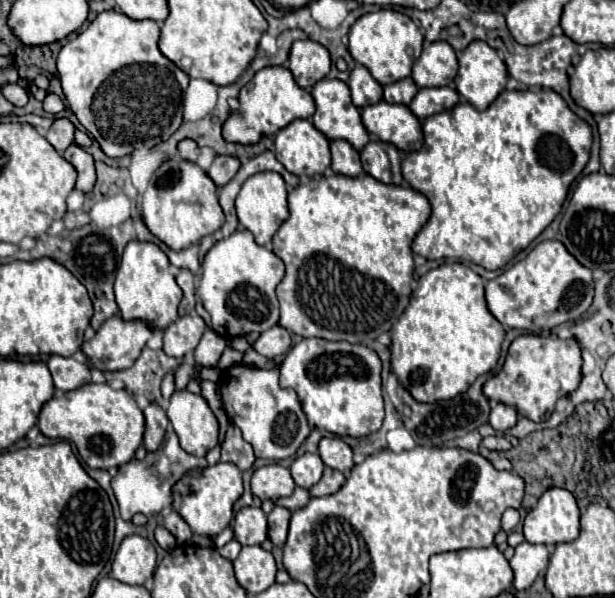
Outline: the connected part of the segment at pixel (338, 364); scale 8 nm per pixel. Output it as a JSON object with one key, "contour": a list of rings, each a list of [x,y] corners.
{"contour":[[[304,338],[280,364],[280,386],[296,390],[302,410],[314,428],[326,428],[336,436],[368,436],[382,426],[382,362],[364,344]]]}

